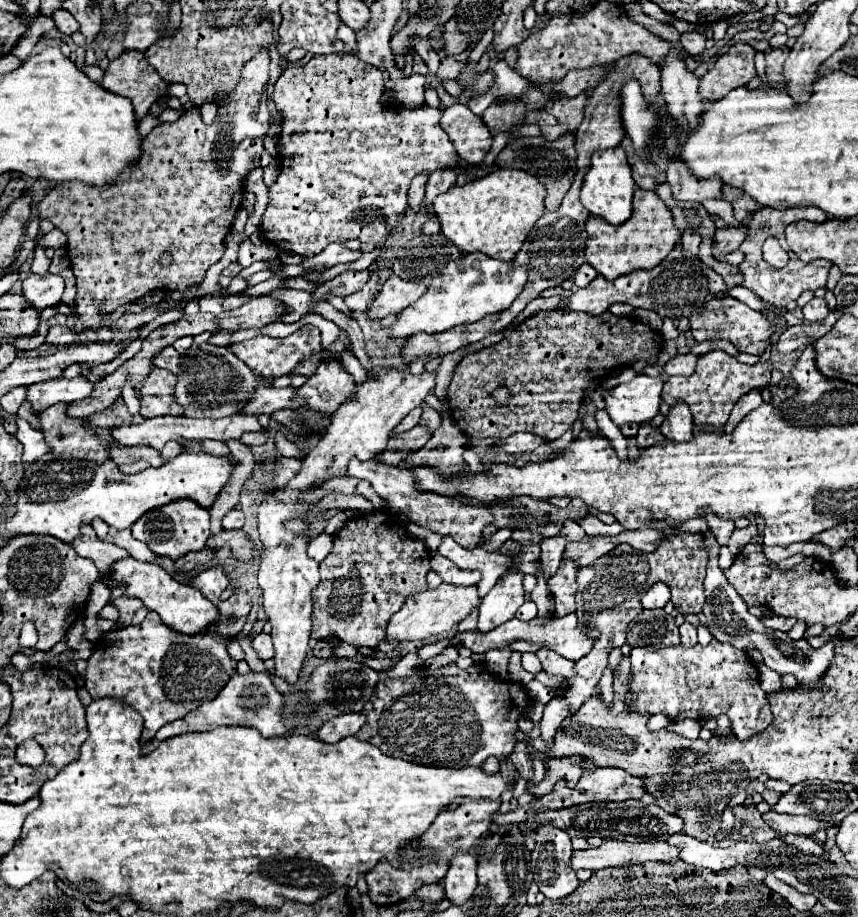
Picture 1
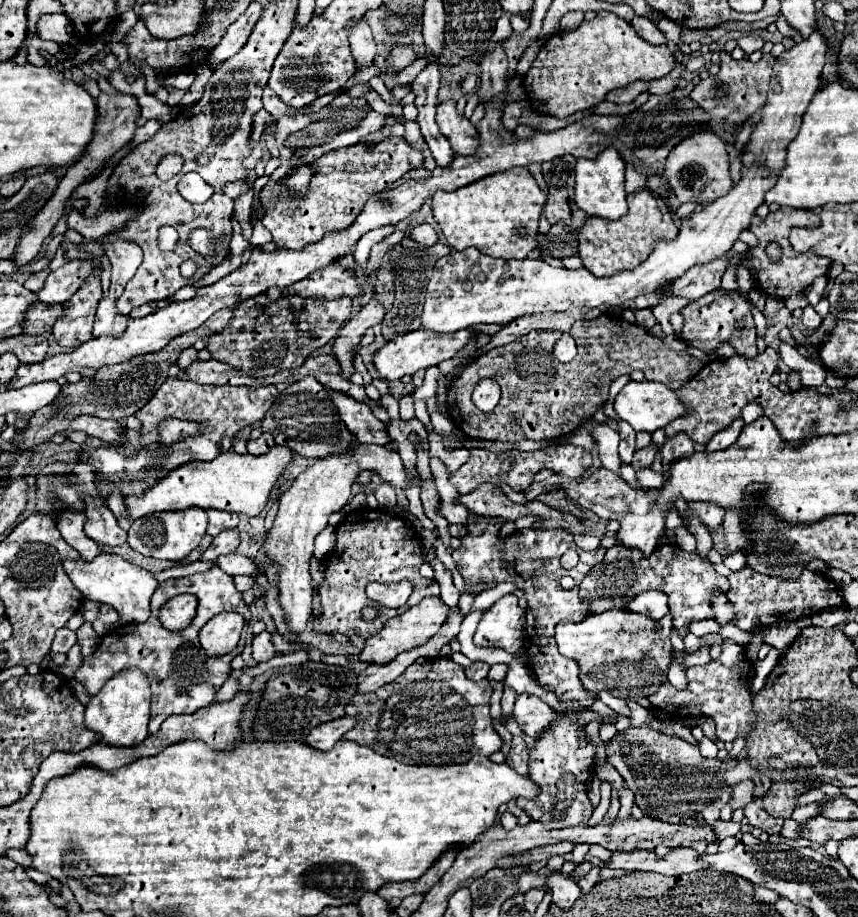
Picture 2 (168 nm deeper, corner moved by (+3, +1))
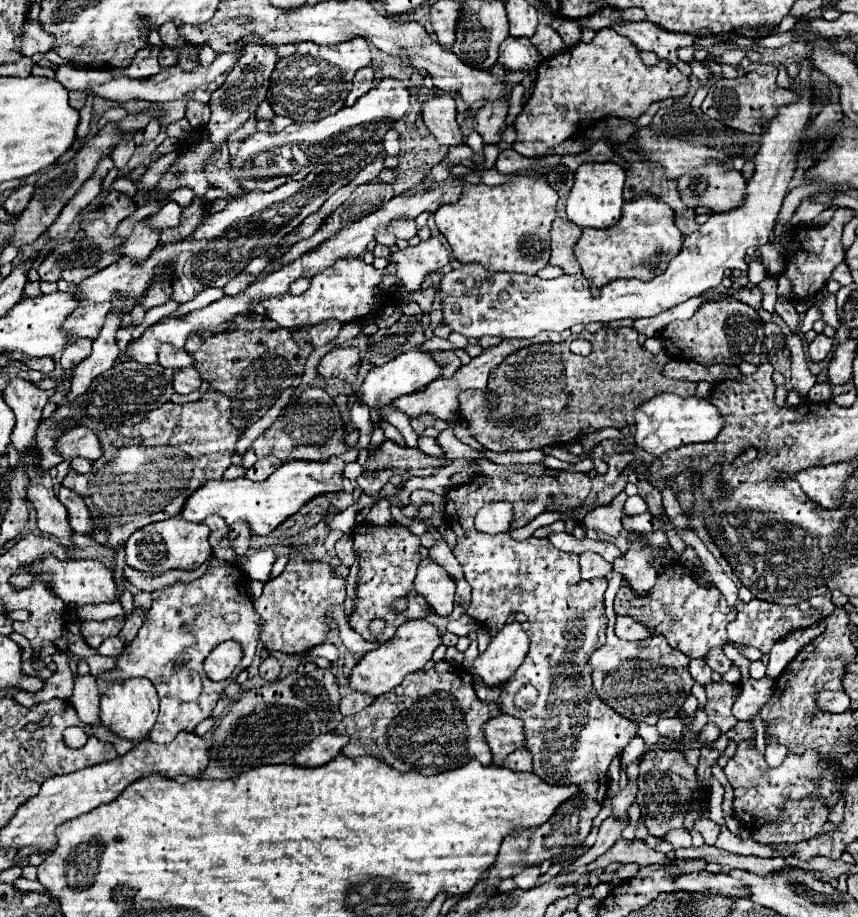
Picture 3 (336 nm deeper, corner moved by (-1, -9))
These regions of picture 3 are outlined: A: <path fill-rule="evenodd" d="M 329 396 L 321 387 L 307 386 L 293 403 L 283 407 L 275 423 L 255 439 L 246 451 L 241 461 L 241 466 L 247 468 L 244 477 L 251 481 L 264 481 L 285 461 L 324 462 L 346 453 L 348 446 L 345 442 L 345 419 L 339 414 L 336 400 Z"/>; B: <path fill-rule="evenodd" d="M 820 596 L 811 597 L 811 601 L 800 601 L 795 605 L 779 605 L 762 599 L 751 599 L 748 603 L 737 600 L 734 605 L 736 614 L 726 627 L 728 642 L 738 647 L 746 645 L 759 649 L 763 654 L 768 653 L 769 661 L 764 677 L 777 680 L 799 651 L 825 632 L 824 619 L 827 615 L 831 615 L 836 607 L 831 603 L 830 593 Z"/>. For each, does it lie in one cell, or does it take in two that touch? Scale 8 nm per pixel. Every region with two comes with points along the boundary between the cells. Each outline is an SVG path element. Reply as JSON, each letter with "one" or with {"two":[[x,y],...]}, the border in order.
{"A":{"two":[[283,462],[274,455],[266,454],[260,456],[247,468]]},"B":{"two":[[823,620],[789,632],[768,653]]}}

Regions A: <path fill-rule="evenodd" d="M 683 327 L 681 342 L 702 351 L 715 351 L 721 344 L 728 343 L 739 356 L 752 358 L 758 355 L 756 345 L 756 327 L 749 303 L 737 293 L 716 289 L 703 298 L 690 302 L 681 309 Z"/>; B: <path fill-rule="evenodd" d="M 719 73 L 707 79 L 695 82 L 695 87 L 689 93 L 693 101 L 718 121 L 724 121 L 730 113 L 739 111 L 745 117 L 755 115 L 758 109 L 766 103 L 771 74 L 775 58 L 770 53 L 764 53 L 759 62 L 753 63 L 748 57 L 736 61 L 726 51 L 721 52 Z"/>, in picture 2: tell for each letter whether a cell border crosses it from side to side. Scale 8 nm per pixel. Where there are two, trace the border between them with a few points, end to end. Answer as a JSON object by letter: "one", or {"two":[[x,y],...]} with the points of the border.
{"A":"one","B":"one"}

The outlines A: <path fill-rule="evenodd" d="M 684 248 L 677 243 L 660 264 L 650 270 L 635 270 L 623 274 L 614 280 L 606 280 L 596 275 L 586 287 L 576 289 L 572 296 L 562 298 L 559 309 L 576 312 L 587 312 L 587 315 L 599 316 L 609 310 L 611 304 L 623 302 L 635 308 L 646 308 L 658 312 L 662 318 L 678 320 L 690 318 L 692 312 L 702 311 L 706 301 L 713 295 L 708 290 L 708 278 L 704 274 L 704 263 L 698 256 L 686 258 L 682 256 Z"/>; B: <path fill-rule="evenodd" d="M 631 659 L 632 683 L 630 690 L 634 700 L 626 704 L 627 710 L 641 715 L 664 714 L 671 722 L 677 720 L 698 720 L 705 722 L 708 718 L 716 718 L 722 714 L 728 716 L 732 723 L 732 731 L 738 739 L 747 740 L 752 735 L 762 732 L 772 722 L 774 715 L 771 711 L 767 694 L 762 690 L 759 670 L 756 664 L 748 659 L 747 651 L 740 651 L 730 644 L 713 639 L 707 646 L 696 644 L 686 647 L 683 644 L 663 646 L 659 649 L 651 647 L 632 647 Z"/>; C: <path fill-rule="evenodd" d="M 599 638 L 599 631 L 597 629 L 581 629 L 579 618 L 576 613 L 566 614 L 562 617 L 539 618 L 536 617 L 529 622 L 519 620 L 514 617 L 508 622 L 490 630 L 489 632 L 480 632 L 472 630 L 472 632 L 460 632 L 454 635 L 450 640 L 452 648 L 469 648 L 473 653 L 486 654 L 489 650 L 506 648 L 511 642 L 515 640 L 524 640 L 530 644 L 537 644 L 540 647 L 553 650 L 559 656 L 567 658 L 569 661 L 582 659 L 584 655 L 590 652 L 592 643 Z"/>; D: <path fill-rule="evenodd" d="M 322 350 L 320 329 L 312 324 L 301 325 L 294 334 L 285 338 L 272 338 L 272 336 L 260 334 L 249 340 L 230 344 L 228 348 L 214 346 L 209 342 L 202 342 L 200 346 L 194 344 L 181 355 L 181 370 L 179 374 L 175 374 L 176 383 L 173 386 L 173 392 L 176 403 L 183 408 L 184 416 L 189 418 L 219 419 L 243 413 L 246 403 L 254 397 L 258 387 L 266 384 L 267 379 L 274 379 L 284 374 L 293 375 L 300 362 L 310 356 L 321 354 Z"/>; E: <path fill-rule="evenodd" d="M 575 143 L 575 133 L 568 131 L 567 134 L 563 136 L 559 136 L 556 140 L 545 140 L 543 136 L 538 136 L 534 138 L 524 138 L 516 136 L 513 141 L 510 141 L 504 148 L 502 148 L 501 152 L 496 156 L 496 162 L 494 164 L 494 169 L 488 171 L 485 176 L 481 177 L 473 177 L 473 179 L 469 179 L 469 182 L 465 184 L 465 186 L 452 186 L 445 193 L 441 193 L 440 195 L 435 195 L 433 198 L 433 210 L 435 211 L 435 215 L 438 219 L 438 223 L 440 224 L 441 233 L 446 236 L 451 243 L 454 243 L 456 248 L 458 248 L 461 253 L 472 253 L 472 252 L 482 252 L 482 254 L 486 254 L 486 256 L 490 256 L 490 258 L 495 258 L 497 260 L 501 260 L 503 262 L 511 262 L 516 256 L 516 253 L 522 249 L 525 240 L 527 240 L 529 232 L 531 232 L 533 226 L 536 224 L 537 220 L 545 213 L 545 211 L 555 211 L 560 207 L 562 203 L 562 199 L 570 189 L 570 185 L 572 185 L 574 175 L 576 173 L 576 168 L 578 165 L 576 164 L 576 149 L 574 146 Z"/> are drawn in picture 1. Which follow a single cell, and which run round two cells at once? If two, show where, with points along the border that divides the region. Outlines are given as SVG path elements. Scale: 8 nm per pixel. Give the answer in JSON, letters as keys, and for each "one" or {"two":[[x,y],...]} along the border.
{"A":"one","B":"one","C":"one","D":{"two":[[228,347],[247,365],[265,380]]},"E":{"two":[[494,168],[515,167],[531,173],[546,190],[544,199],[544,207],[546,209]]}}

